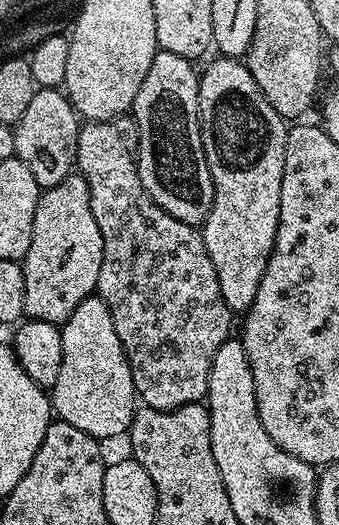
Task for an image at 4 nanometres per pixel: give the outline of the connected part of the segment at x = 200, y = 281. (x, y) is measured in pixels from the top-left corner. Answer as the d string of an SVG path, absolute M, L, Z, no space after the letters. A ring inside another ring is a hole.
M124 115L108 121L87 121L80 128L75 164L77 172L83 176L89 187L89 203L93 207L93 219L97 219L97 227L101 227L101 239L103 240L103 258L101 259L101 275L99 276L97 295L109 307L109 315L113 315L113 327L117 327L117 339L121 339L121 347L127 356L138 400L146 408L169 411L177 407L194 405L206 398L213 355L217 355L217 347L221 347L221 343L225 343L232 336L231 320L233 320L233 314L221 295L221 283L217 283L217 271L213 267L213 259L209 259L209 255L205 251L202 232L196 226L187 225L181 219L169 215L147 194L141 183L138 159L139 132L134 116Z

